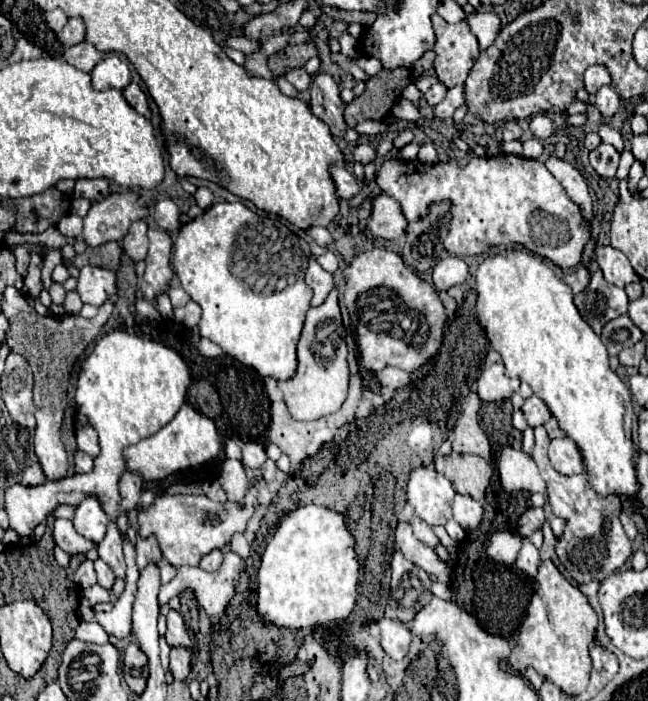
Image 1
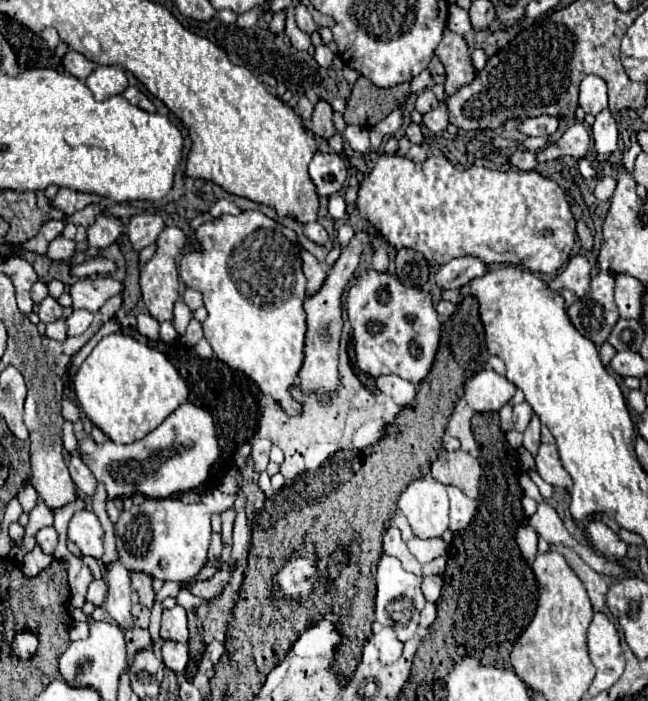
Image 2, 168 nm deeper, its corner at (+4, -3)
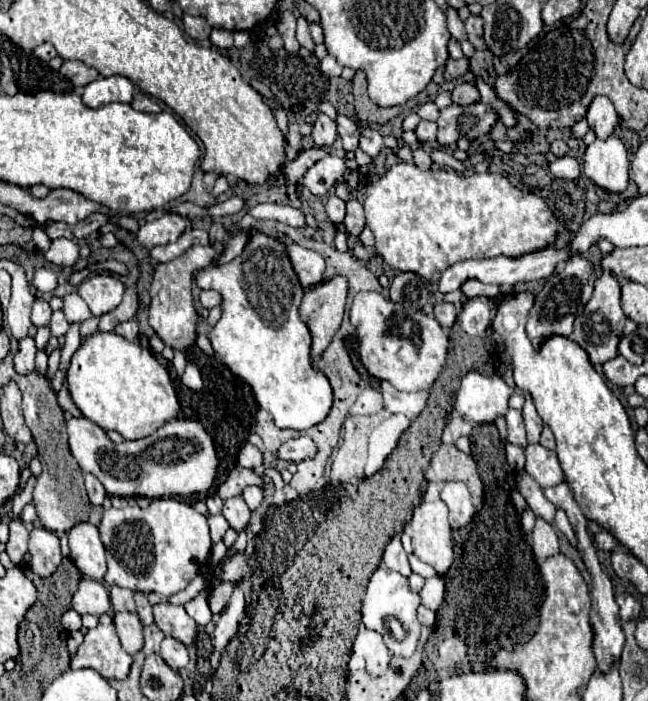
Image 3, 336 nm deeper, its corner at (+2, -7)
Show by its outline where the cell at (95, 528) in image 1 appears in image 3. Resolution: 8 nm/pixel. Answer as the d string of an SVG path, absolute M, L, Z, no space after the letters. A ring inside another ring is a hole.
M90 522L76 524L70 530L68 540L70 540L70 558L74 560L76 568L86 578L102 580L106 574L106 556L98 528Z

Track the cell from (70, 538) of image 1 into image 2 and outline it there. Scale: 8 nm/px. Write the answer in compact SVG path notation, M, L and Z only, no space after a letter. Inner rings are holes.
M48 526L48 528L42 528L38 534L36 534L36 542L40 544L40 548L46 552L46 554L52 554L56 550L56 544L58 544L58 532L54 526Z

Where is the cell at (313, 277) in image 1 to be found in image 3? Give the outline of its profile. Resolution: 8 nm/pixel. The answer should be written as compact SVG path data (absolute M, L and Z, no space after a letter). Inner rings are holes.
M294 242L286 244L286 250L288 250L288 258L292 262L292 268L296 270L298 274L298 280L304 288L312 288L316 284L322 282L324 278L324 258L308 248L302 248Z

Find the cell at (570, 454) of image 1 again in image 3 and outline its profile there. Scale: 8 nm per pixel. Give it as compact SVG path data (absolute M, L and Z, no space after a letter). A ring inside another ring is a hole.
M528 444L526 452L526 472L544 488L556 486L564 480L564 472L560 468L556 452L544 448L542 444Z

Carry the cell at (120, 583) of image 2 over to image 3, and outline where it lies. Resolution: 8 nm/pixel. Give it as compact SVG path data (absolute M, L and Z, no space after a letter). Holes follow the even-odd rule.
M118 612L114 614L114 624L120 636L120 644L128 654L136 654L142 650L142 624L138 620L138 614L132 612Z

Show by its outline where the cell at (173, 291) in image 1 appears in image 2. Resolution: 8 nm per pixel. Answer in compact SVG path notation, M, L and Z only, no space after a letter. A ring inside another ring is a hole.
M184 290L182 300L184 300L184 304L186 304L190 310L196 310L196 308L202 306L202 294L196 292L196 290Z

